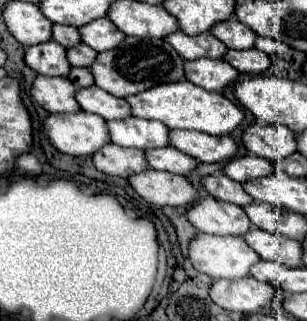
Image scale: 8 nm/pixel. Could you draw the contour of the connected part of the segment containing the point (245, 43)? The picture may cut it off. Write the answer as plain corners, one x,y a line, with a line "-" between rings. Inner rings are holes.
232,18
226,20
224,24
214,26
212,34
218,36
218,40
232,50
248,50
248,48
254,48
256,44
256,34
250,28
246,28
246,24

